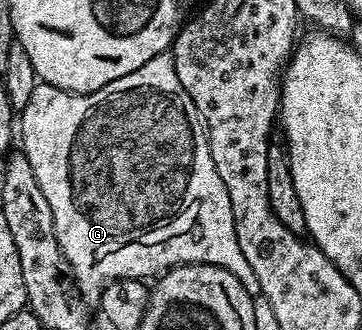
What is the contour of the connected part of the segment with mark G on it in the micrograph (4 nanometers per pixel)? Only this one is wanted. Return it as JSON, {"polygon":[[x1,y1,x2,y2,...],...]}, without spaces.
{"polygon":[[172,53,151,56,143,68,135,68,135,72,127,72,127,76,119,76,90,94,72,94,39,84,31,92,27,108,19,111,19,146,31,160,35,180,51,204,59,248,86,302,100,303,101,291,116,278,149,280,173,266,190,264,221,266,245,290,259,291,259,280,255,280,235,236,231,196,215,172,199,112,175,76]]}

